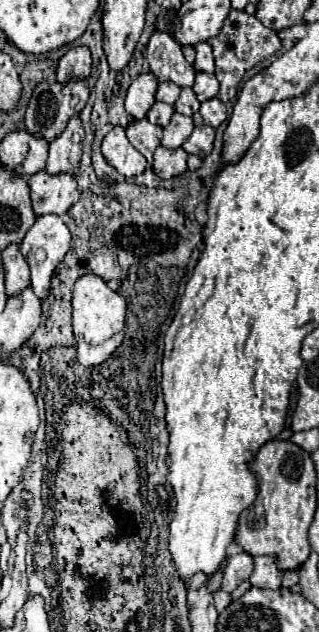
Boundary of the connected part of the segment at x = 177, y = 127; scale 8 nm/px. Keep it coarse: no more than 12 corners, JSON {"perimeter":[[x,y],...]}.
{"perimeter":[[174,113],[162,145],[176,149],[194,129],[192,117]]}

